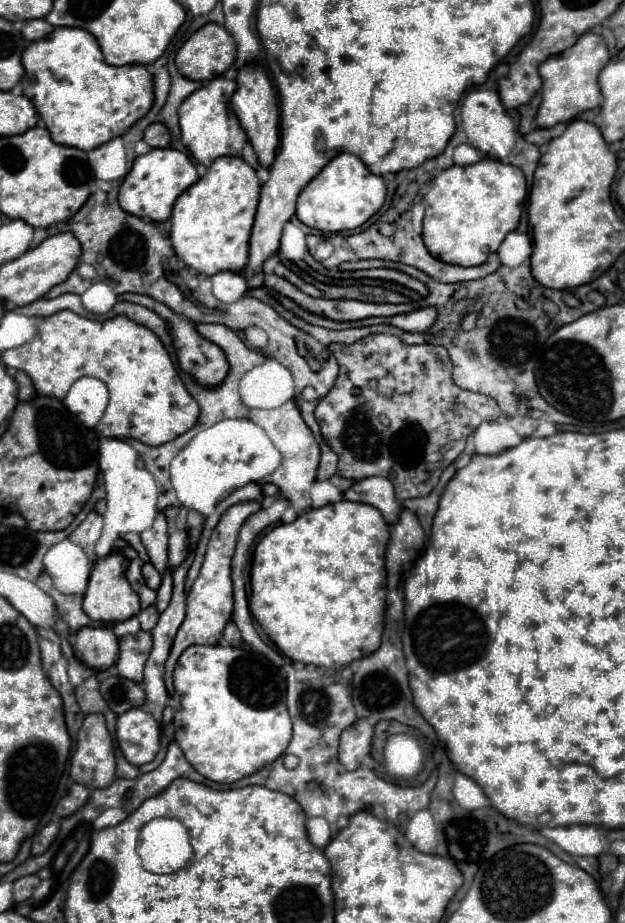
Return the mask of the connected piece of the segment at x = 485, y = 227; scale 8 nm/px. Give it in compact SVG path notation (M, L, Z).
M483 158L477 164L469 166L451 166L443 170L437 178L429 182L425 202L425 218L423 218L423 242L427 250L437 256L441 262L457 264L457 266L479 266L487 260L489 254L497 252L501 240L513 232L519 224L521 204L527 194L525 176L517 166L503 164L499 160Z

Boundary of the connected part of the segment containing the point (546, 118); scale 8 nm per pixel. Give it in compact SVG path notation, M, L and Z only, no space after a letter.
M587 32L569 50L551 56L539 66L543 78L543 100L537 112L539 128L551 128L559 122L571 122L577 114L593 110L601 104L601 90L597 88L597 76L601 68L609 62L609 50L603 36Z

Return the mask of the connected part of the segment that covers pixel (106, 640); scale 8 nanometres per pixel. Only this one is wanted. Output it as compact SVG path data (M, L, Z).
M81 628L75 634L75 656L95 670L109 668L117 660L117 644L111 628Z

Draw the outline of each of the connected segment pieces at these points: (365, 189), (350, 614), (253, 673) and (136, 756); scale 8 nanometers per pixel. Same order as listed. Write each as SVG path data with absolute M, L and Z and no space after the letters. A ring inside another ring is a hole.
M343 152L335 156L303 188L303 192L297 198L295 215L305 226L315 228L323 234L355 230L383 206L385 196L387 196L385 180L381 176L373 176L357 156Z
M341 500L323 508L311 508L291 524L279 524L255 546L251 564L249 610L291 660L339 670L357 658L373 654L381 644L385 626L385 548L389 526L381 512L369 504Z
M193 646L187 648L173 670L175 684L175 700L179 706L175 708L175 740L179 748L185 752L189 764L203 774L207 780L233 784L243 776L249 776L277 760L289 740L291 740L291 718L285 706L285 682L283 678L267 664L267 658L245 648L233 646Z
M131 708L117 718L117 742L131 764L147 764L159 752L159 724L149 712Z

